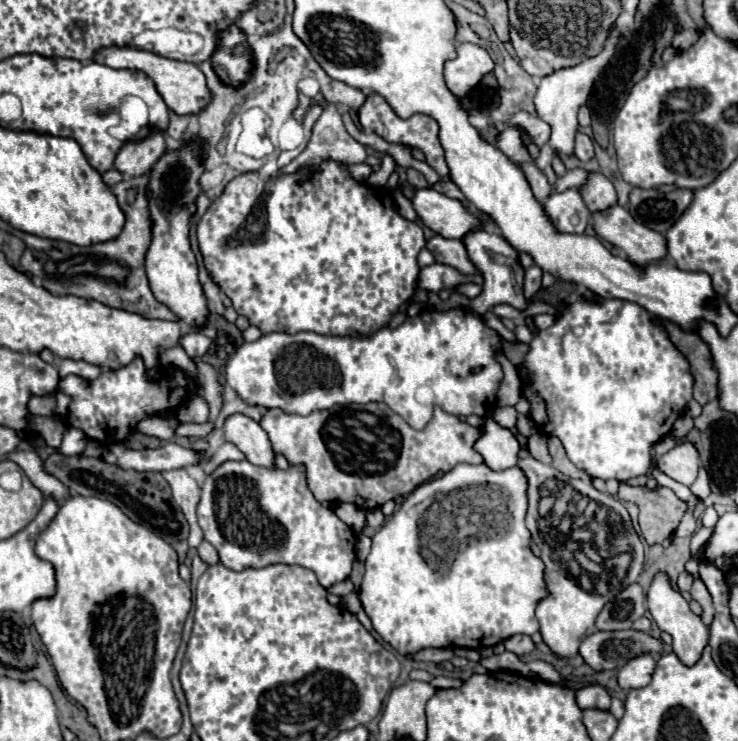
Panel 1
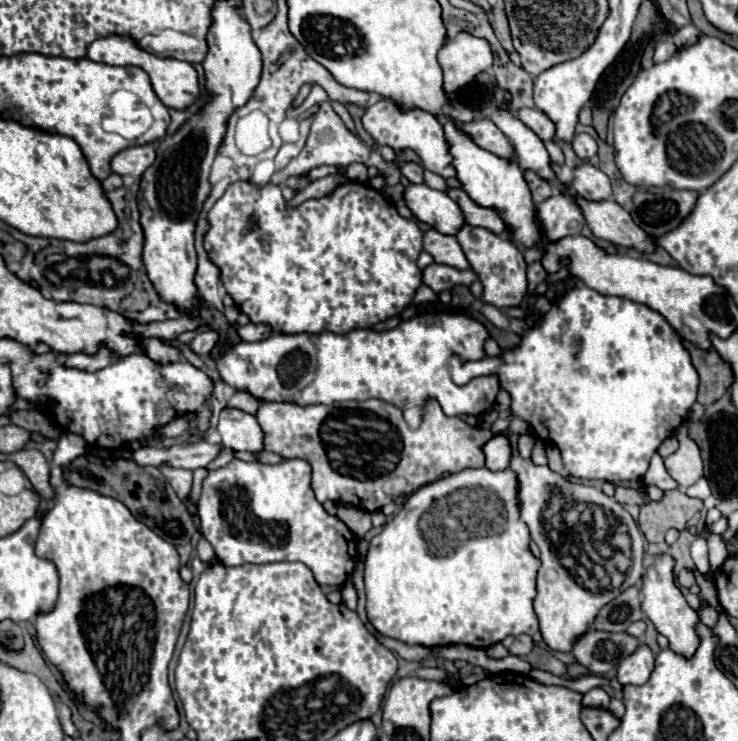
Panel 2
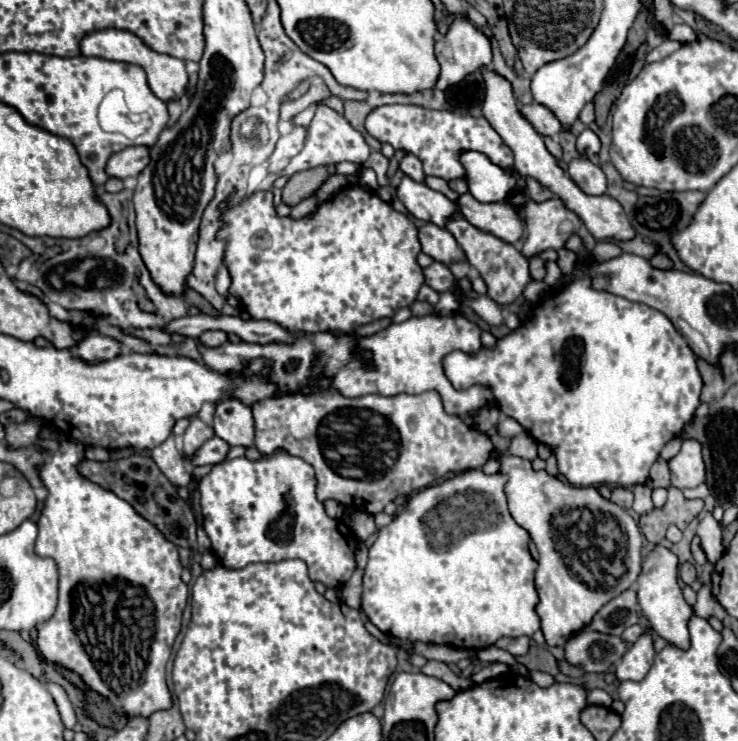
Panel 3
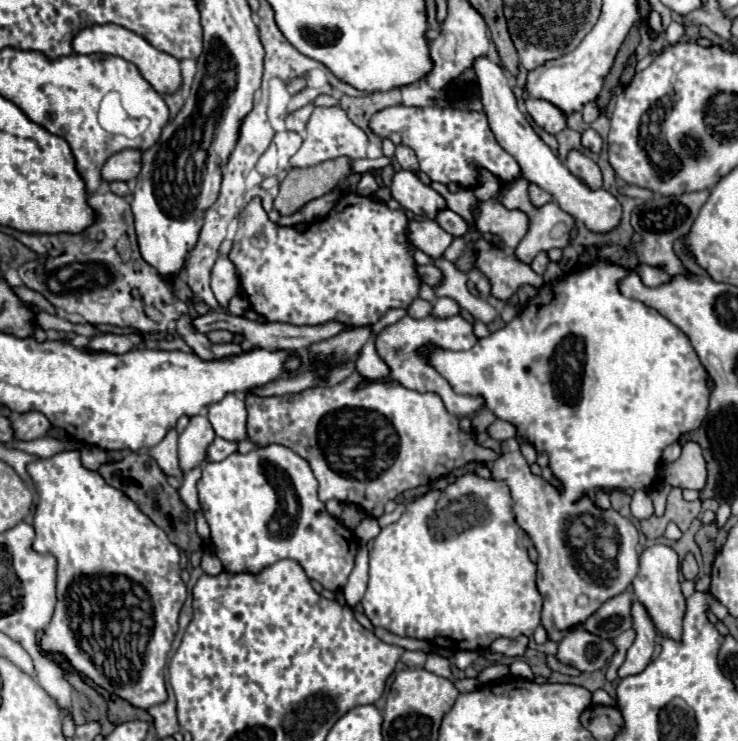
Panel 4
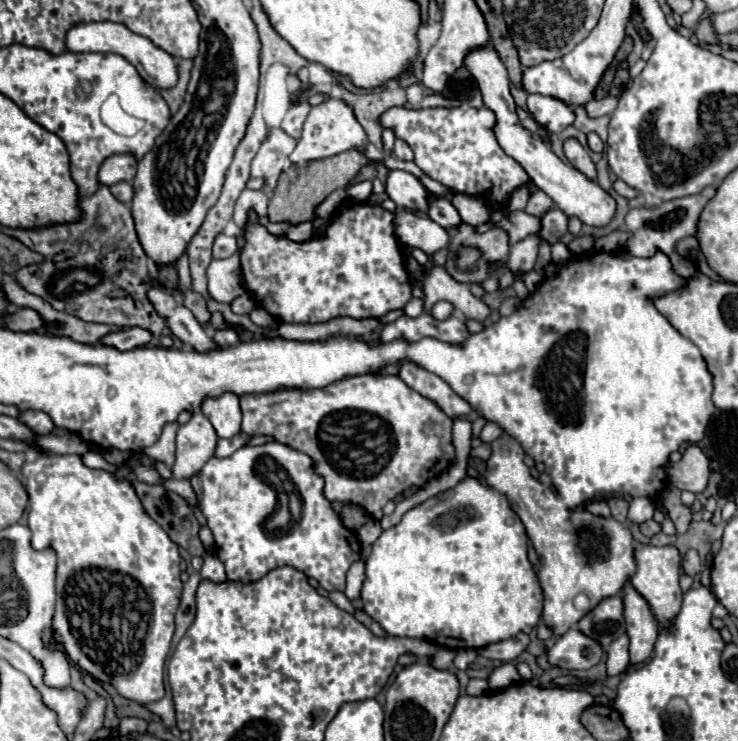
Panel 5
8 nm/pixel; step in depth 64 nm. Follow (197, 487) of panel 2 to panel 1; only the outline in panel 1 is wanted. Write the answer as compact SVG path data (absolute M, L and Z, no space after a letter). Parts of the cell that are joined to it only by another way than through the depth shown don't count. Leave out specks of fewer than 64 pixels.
M224 442L206 463L204 471L209 475L216 470L222 462L226 462L226 460L242 460L242 458L244 458L244 454L242 454L232 442Z

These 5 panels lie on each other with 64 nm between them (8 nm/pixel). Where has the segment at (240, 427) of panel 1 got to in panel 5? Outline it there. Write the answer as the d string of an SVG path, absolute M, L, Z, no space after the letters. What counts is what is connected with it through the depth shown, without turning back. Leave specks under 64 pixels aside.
M226 392L220 398L206 398L202 402L202 414L208 416L220 438L234 438L242 432L240 400L232 392Z

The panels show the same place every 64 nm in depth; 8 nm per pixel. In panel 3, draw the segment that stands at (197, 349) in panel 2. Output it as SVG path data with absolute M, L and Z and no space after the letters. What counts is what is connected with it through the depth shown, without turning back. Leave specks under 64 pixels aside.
M208 330L208 332L202 332L202 334L198 336L198 342L200 342L202 346L210 346L210 348L214 348L214 346L224 344L226 338L228 338L226 332L220 332L220 330Z

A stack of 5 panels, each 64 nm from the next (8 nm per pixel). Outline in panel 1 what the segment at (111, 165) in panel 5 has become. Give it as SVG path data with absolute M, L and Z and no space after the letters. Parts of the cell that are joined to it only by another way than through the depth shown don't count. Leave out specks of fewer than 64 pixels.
M154 128L142 140L128 140L120 148L114 160L114 168L128 176L144 176L164 152L166 152L164 132Z

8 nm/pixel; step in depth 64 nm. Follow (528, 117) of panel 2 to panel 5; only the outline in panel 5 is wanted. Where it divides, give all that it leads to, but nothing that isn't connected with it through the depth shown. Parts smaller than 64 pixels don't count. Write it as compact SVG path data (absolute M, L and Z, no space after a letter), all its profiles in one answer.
M528 94L528 110L538 124L542 124L548 132L554 134L562 132L566 126L574 122L574 110L550 96Z

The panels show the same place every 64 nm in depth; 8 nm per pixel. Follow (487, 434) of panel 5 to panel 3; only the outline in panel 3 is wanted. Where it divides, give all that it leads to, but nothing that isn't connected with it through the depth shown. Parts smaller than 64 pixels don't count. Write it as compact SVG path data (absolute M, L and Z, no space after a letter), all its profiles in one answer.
M506 418L506 420L502 420L502 422L500 422L498 432L500 432L502 436L514 438L514 436L522 434L522 432L524 432L524 428L522 428L522 424L520 424L518 420L514 420L514 418Z

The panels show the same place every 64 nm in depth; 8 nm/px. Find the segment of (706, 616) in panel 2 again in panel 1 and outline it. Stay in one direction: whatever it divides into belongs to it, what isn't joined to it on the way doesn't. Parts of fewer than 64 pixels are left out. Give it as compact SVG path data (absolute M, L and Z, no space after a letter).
M694 578L690 594L691 597L702 606L702 610L704 610L702 622L704 622L706 626L710 626L712 616L714 616L714 606L712 606L712 598L710 598L710 594L708 594L708 590L706 590L706 586L704 586L704 582L702 582L700 578Z

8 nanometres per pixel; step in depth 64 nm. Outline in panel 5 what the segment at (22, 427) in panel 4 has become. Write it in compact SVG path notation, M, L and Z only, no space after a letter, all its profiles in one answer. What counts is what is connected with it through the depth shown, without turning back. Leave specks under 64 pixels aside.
M28 410L28 412L20 412L18 420L22 424L26 424L36 436L42 436L42 434L50 434L50 430L54 428L50 416L46 412L38 412L38 410Z

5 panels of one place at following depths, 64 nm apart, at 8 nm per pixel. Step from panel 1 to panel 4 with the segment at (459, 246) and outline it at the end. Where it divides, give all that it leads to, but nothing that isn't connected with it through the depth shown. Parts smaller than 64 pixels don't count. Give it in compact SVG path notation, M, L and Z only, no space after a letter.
M412 220L408 226L408 232L410 232L412 244L434 260L442 258L454 240L452 234L444 232L444 228L440 228L440 224L434 220L420 220L420 222Z

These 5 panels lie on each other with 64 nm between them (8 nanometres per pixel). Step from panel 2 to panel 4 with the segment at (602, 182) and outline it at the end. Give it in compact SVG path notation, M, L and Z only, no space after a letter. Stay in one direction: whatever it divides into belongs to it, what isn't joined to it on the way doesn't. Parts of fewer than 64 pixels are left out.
M572 150L566 158L566 168L576 178L580 178L588 188L592 188L592 190L602 188L602 172L600 172L598 164L592 158L588 158L586 154L582 154L578 150Z

